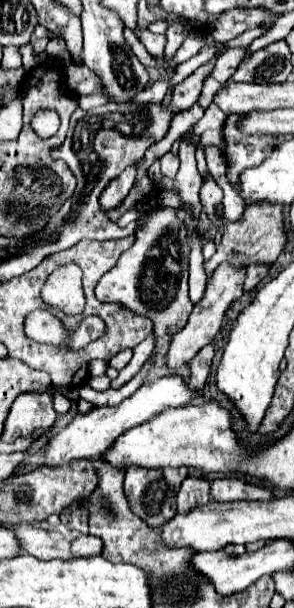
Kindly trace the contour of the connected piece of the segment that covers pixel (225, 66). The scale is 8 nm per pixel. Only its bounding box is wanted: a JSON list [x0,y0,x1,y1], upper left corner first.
[212,48,244,84]

